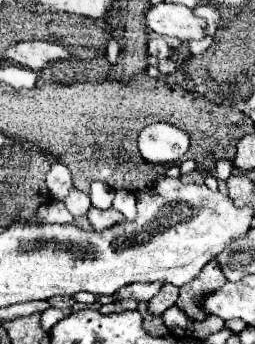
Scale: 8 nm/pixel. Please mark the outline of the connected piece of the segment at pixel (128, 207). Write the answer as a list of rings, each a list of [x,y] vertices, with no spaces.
[[[118,190],[112,206],[116,210],[120,210],[128,220],[134,220],[136,218],[136,198],[134,198],[134,194],[130,194],[126,190]]]

